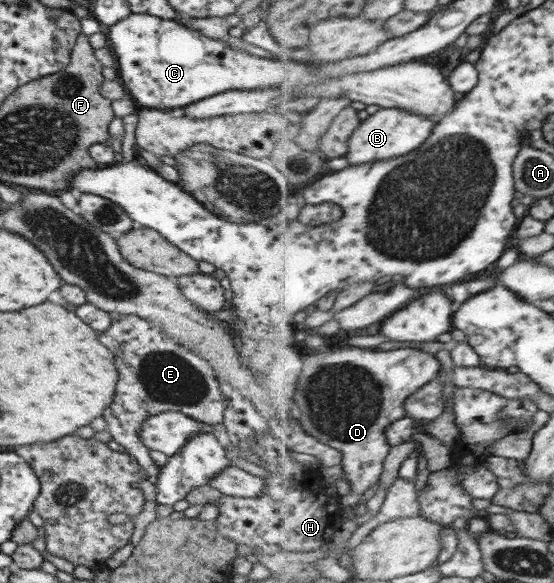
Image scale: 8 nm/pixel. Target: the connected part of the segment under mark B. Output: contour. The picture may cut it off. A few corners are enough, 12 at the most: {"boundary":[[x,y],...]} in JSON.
{"boundary":[[381,108],[350,139],[351,165],[399,159],[437,121]]}

